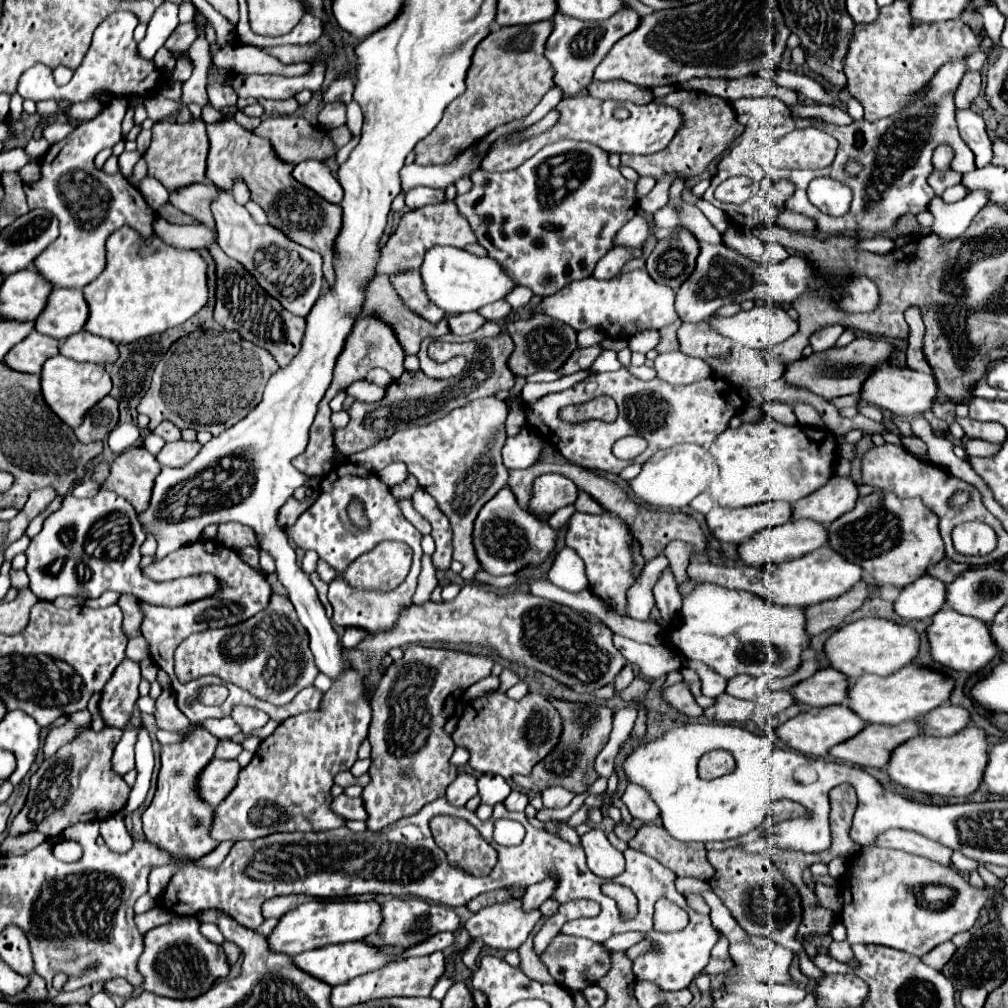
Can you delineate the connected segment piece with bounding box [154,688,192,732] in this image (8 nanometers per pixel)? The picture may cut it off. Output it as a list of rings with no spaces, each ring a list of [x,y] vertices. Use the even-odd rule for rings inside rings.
[[[172,688],[162,690],[162,694],[158,696],[154,716],[156,716],[158,728],[162,728],[162,730],[172,730],[172,732],[176,732],[176,730],[186,730],[186,728],[192,726],[190,720],[188,720],[188,718],[182,714],[182,710],[176,706],[176,696],[174,696]]]

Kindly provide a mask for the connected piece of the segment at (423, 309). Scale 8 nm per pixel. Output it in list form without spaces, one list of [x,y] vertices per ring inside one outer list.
[[[418,270],[394,272],[394,274],[390,274],[390,284],[412,312],[418,312],[422,318],[426,318],[432,324],[436,324],[444,318],[444,310],[440,310],[438,306],[432,306],[432,302],[428,302]]]

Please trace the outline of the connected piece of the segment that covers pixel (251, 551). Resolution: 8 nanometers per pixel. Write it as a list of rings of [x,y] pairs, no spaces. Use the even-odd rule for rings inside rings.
[[[246,546],[246,548],[240,548],[240,550],[236,550],[236,552],[238,552],[238,556],[240,556],[246,564],[250,564],[252,568],[256,568],[260,574],[266,576],[266,572],[260,568],[260,552],[258,552],[256,546]]]

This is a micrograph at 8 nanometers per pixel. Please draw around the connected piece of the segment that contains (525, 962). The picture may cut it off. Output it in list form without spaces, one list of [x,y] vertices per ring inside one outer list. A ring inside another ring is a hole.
[[[542,916],[540,920],[536,922],[532,934],[530,934],[530,936],[526,938],[526,942],[518,948],[518,952],[520,952],[520,958],[522,958],[522,972],[524,972],[528,978],[538,980],[538,982],[542,982],[542,984],[554,984],[554,980],[550,978],[546,966],[540,962],[538,954],[534,952],[534,936],[536,936],[536,932],[540,930],[540,926],[546,922],[546,919],[546,917]]]

